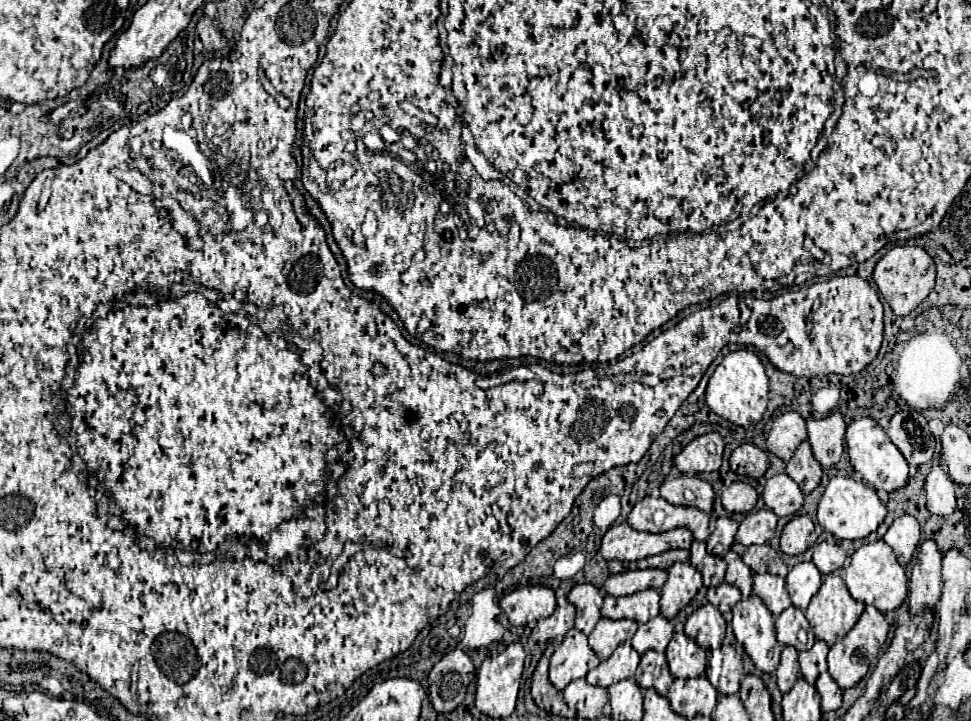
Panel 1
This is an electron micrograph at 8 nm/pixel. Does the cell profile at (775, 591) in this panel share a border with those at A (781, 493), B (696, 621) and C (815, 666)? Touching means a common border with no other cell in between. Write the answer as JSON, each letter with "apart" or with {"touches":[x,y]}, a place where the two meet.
{"A":"apart","B":"apart","C":"apart"}

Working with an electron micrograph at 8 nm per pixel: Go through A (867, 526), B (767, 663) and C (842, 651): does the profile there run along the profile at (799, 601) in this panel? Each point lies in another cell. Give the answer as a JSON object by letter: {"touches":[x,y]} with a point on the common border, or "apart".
{"A":"apart","B":"apart","C":"apart"}

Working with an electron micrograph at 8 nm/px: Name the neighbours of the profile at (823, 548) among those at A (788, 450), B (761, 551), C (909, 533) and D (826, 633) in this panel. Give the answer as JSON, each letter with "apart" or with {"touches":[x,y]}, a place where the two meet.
{"A":"apart","B":"apart","C":"apart","D":{"touches":[832,572]}}

